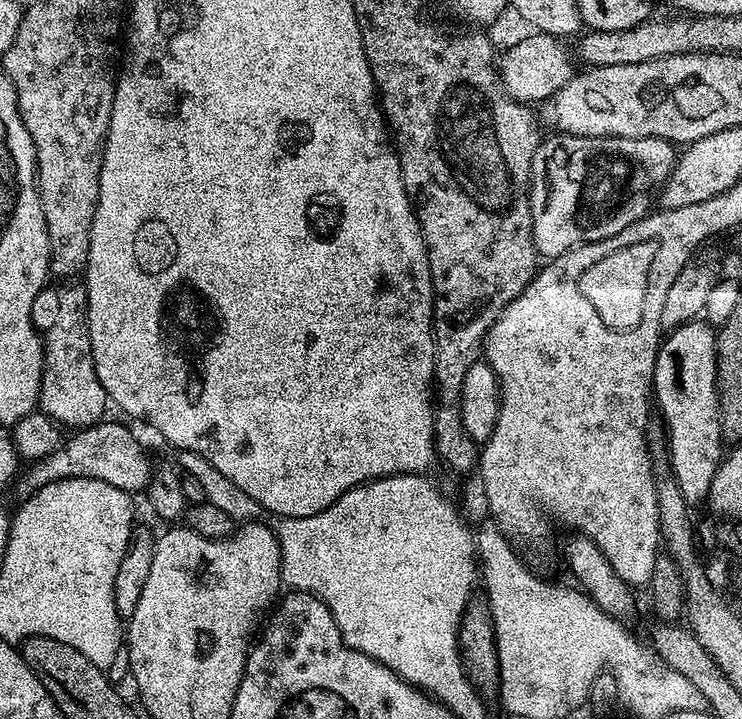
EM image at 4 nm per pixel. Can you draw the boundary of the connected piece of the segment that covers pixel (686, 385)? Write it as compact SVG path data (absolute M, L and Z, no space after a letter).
M704 318L671 329L663 337L654 366L654 404L664 415L666 450L672 458L670 474L689 506L707 501L722 459L720 443L726 440L716 385L716 336L717 329L711 328Z

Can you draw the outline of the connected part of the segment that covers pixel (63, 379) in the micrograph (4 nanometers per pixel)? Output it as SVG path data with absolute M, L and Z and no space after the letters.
M68 282L56 296L56 313L48 333L43 333L44 380L40 384L39 411L68 430L89 428L105 419L110 401L94 370L88 333L88 299L83 283Z

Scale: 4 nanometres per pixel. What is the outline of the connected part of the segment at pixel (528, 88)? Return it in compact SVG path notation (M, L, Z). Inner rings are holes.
M536 32L524 36L517 44L512 44L508 49L503 49L498 60L500 83L512 100L525 106L536 106L549 100L566 82L570 82L574 75L572 69L573 53L563 39L548 36L544 32ZM537 103L537 104L536 104Z

